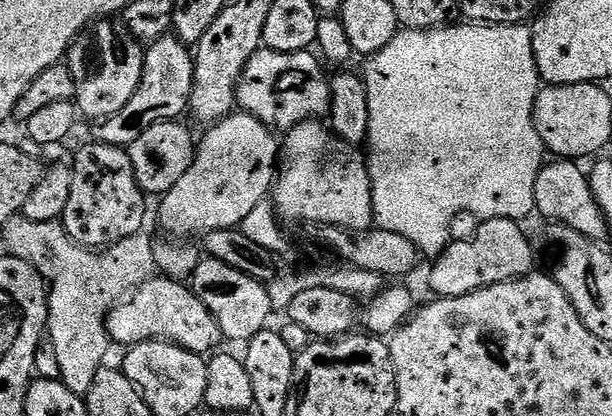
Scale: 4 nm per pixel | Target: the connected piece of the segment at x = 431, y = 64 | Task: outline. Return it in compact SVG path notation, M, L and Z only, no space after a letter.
M451 24L437 26L434 30L403 29L380 52L369 55L364 73L366 91L368 92L368 132L365 145L368 150L370 183L372 184L372 208L374 209L374 226L380 230L397 232L416 244L423 259L433 260L446 251L452 241L450 225L457 214L471 214L477 220L487 218L507 218L521 223L522 218L535 213L534 189L536 176L540 176L544 159L548 151L542 145L540 132L536 132L534 123L534 101L540 89L540 79L536 68L536 58L532 52L531 27L526 24L516 26L487 26L485 24Z

